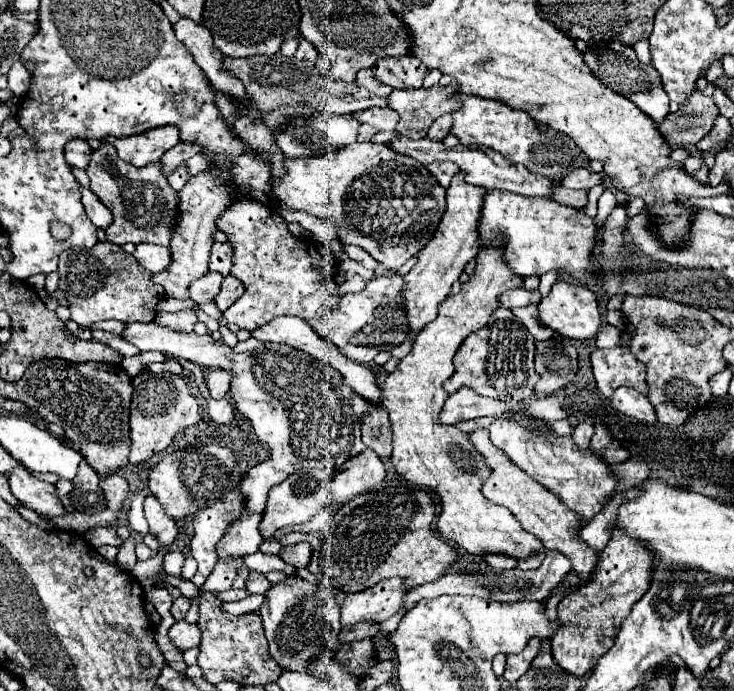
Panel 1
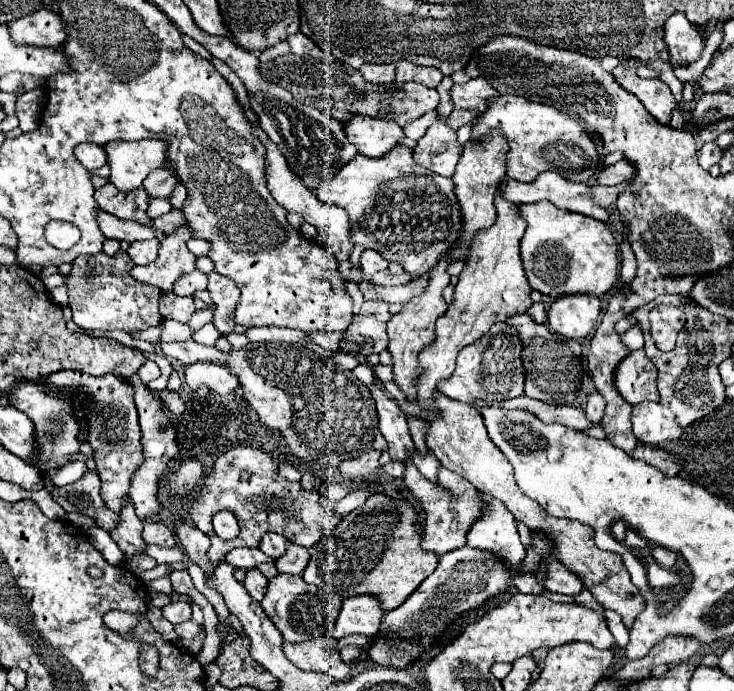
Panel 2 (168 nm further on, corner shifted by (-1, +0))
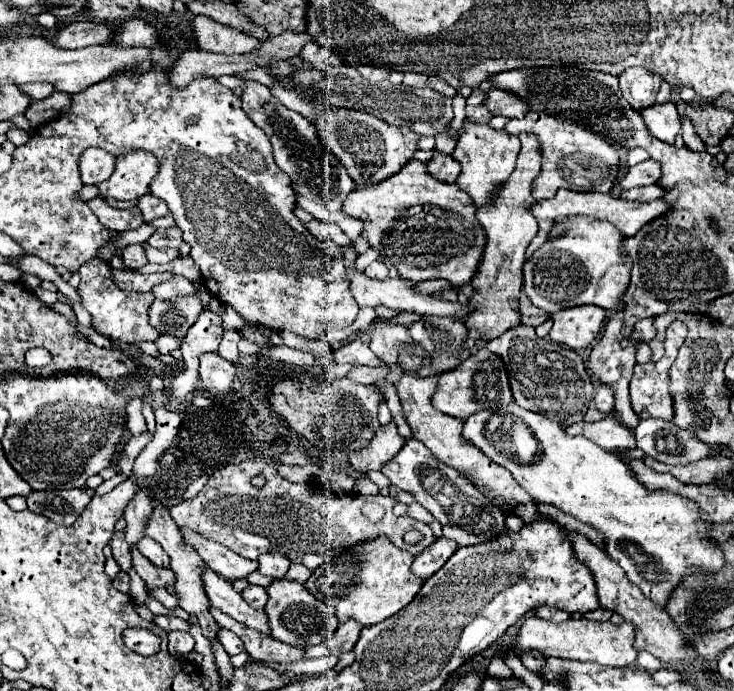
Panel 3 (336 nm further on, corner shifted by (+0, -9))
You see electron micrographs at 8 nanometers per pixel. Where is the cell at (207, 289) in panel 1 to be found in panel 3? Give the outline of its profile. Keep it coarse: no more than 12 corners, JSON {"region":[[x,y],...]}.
{"region":[[173,275],[163,285],[155,285],[153,295],[167,301],[181,295],[195,295],[189,279]]}

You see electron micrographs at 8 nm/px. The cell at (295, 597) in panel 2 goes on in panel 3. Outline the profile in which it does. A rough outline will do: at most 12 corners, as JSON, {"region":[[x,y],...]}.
{"region":[[301,583],[267,587],[271,637],[309,647],[339,625]]}

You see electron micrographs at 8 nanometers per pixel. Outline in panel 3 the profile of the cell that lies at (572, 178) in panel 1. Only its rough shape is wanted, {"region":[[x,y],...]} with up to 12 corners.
{"region":[[649,159],[629,167],[621,189],[651,185],[661,177],[659,163]]}

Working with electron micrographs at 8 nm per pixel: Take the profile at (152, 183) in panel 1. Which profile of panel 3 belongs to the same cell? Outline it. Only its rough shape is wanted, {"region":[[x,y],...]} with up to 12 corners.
{"region":[[101,197],[87,201],[113,233],[129,231],[133,209],[113,209]]}

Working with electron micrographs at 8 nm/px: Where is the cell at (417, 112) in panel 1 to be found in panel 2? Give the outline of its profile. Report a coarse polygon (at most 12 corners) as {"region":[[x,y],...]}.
{"region":[[482,78],[452,86],[456,108],[484,112],[498,92]]}

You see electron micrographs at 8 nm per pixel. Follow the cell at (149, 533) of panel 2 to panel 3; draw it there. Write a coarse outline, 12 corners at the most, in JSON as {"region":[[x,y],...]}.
{"region":[[149,537],[139,541],[139,551],[159,567],[169,567],[165,549]]}

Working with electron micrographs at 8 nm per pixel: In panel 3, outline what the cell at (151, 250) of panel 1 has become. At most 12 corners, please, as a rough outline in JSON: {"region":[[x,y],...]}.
{"region":[[141,245],[121,251],[125,265],[139,269],[149,263]]}

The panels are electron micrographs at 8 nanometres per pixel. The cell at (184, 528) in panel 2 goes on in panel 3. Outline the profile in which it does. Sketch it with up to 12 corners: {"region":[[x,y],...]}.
{"region":[[203,563],[203,589],[235,621],[269,635],[265,611],[249,607]]}

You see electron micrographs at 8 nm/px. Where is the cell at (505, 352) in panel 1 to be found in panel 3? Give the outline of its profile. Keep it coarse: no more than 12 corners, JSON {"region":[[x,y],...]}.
{"region":[[489,349],[439,375],[433,407],[467,419],[513,403]]}

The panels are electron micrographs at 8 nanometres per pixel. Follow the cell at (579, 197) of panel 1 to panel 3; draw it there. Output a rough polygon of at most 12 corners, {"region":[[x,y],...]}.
{"region":[[659,185],[621,191],[621,199],[653,201],[663,197]]}

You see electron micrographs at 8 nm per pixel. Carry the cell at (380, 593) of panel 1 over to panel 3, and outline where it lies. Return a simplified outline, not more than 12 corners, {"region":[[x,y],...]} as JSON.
{"region":[[347,619],[323,643],[305,647],[305,657],[341,655],[351,651],[361,633]]}

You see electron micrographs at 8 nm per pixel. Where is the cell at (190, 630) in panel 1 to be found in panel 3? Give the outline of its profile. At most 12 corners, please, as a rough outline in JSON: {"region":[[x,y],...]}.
{"region":[[189,631],[169,633],[169,653],[185,659],[195,647]]}

